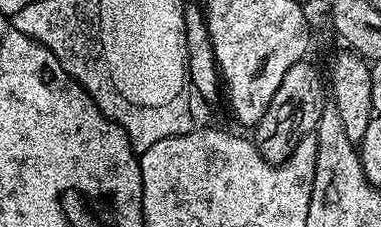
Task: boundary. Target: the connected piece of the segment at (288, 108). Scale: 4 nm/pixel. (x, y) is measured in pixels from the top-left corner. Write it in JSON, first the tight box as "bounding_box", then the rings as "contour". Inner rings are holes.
{"bounding_box":[255,60,327,162],"contour":[[[302,60],[291,64],[287,68],[283,81],[279,83],[279,92],[275,92],[275,100],[263,112],[263,120],[259,120],[255,127],[255,145],[257,151],[268,162],[285,162],[295,152],[299,140],[303,140],[305,134],[316,131],[317,121],[323,112],[327,101],[327,86],[323,81],[323,74],[309,63]]]}

